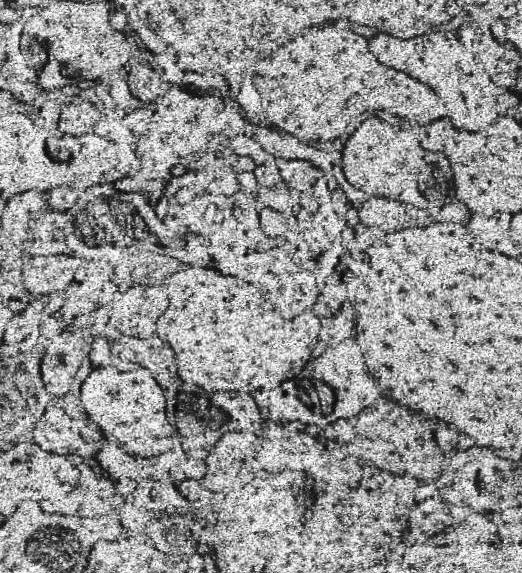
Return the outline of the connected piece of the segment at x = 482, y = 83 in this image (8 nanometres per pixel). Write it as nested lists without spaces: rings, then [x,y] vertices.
[[[436,31],[422,37],[414,37],[410,41],[380,33],[370,41],[370,49],[384,67],[400,71],[410,79],[430,87],[448,107],[450,119],[456,127],[480,131],[492,121],[496,121],[496,117],[500,115],[496,85],[470,61],[454,31]]]

